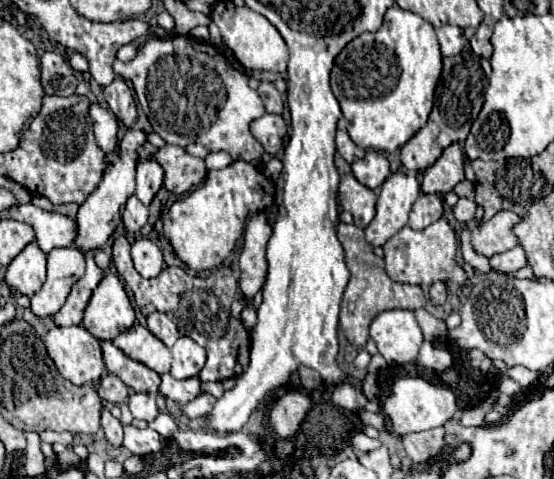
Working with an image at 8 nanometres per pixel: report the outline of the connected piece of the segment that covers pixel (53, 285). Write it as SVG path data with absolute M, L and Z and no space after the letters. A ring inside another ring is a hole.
M73 246L59 250L59 254L49 254L47 280L31 300L33 312L37 316L53 316L59 312L71 292L71 286L85 274L85 256L81 250Z

